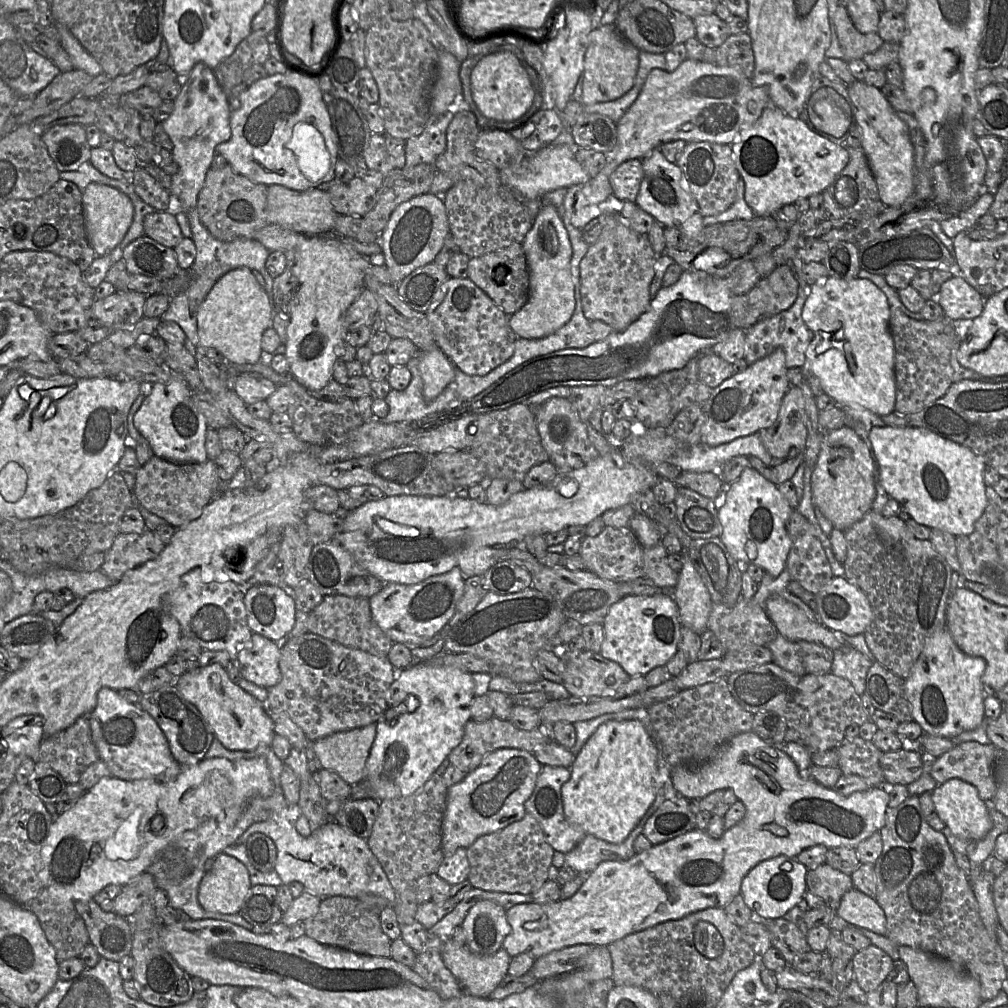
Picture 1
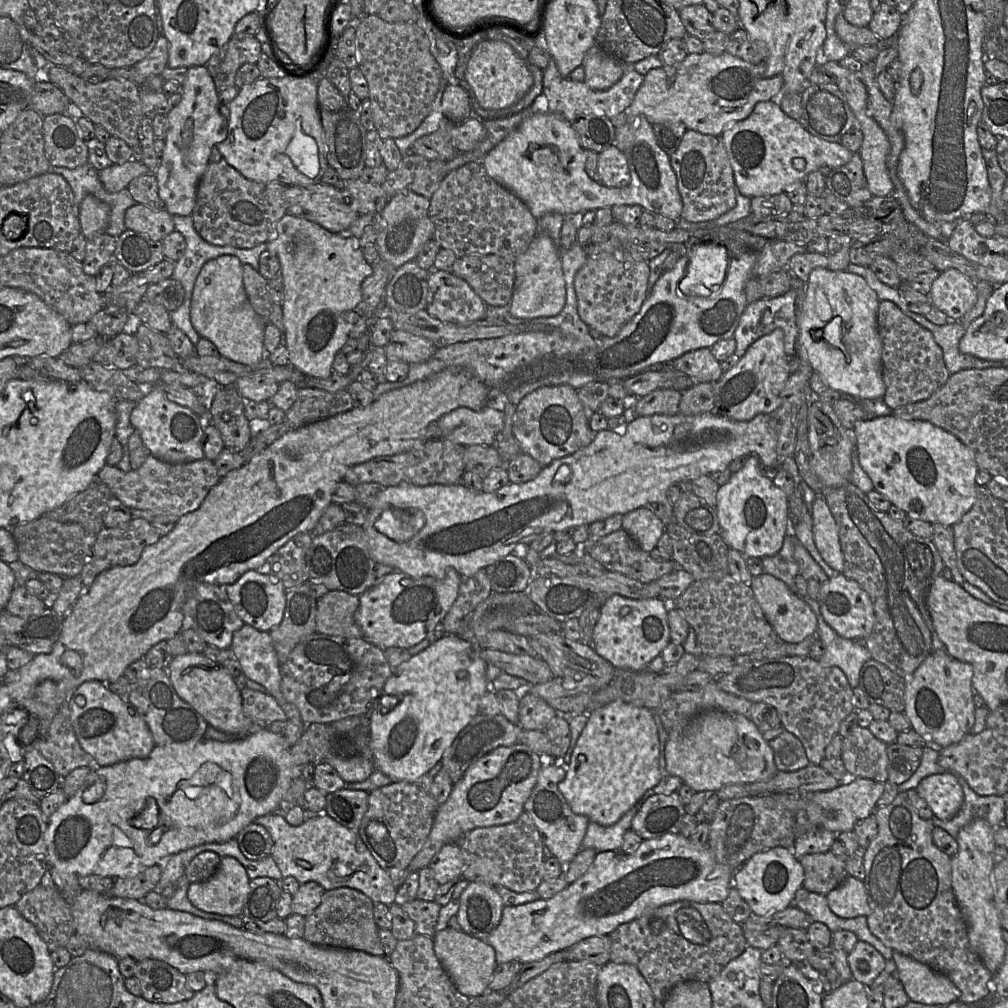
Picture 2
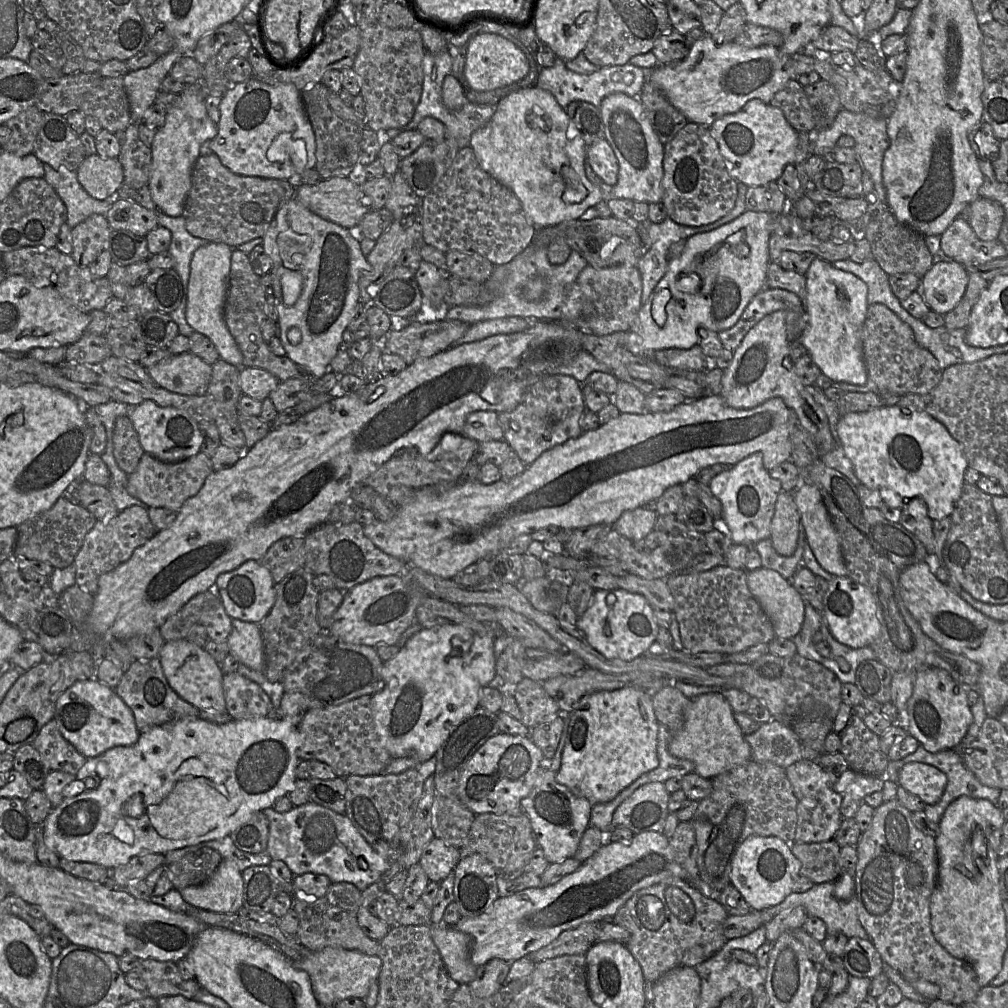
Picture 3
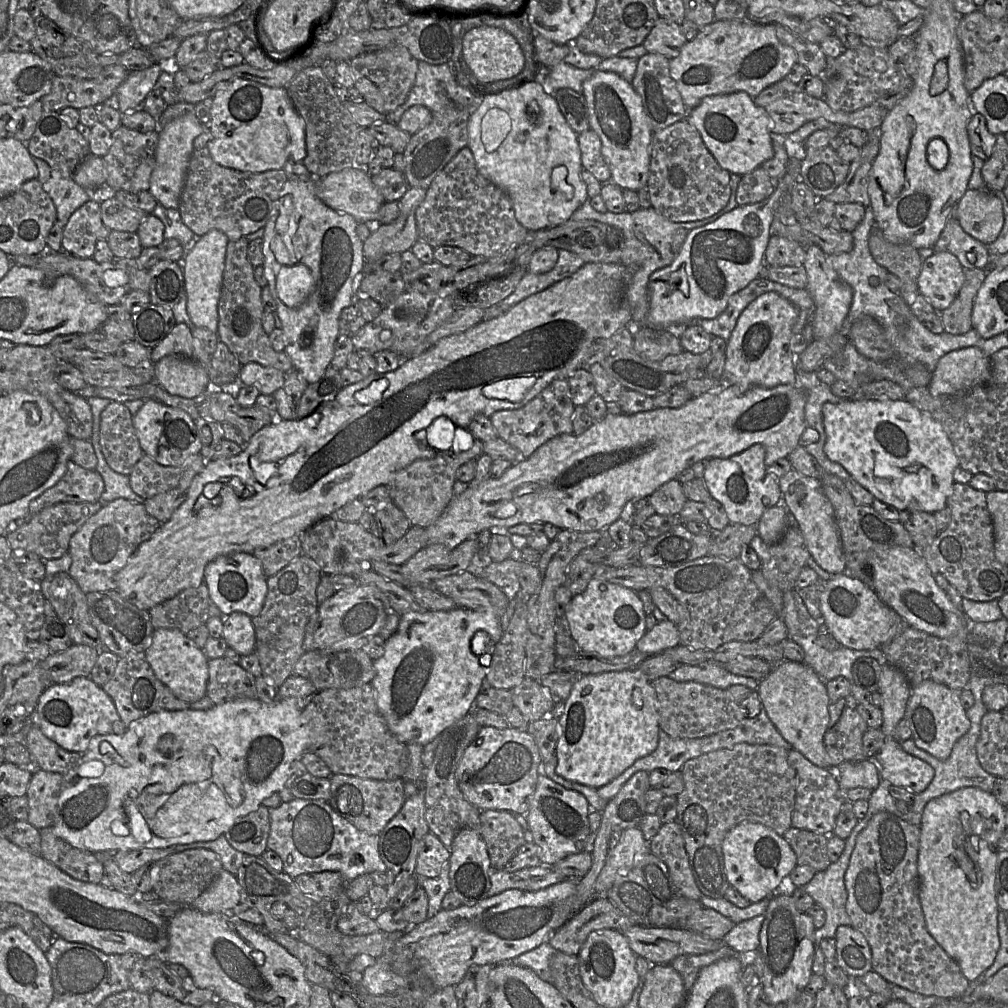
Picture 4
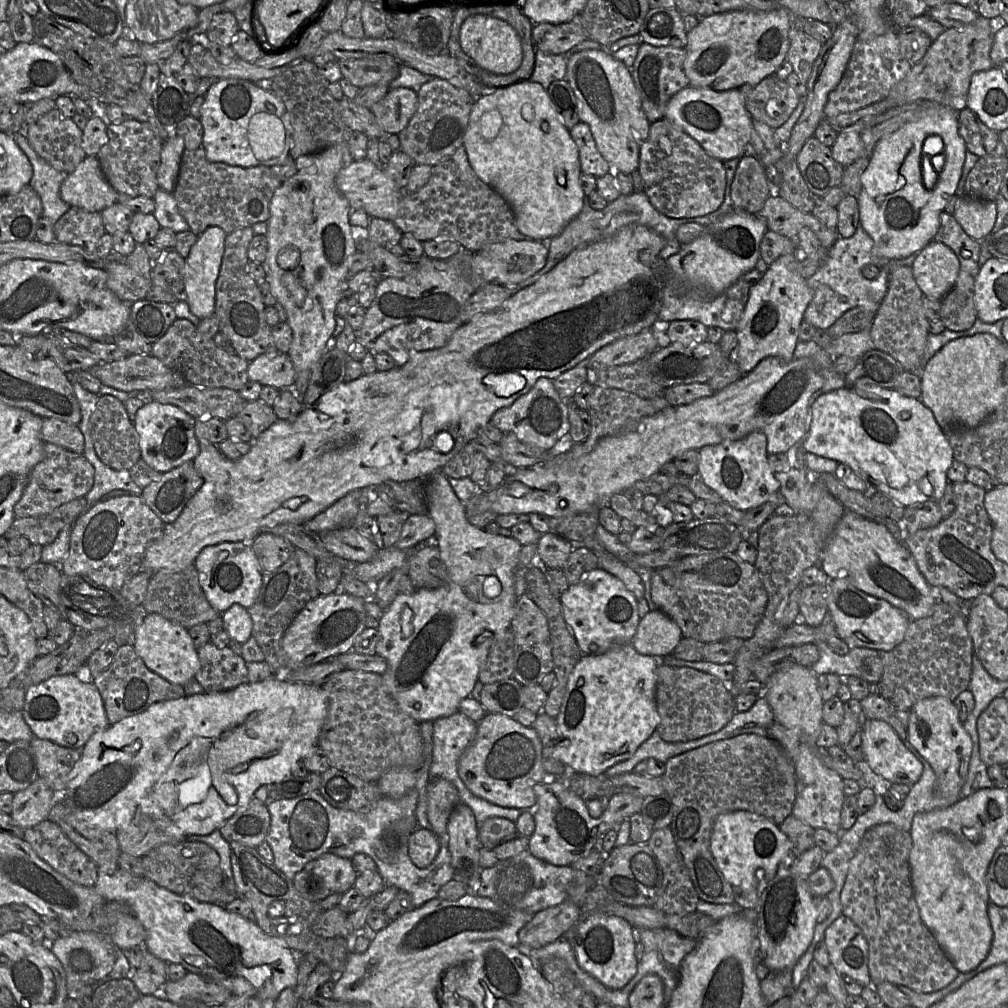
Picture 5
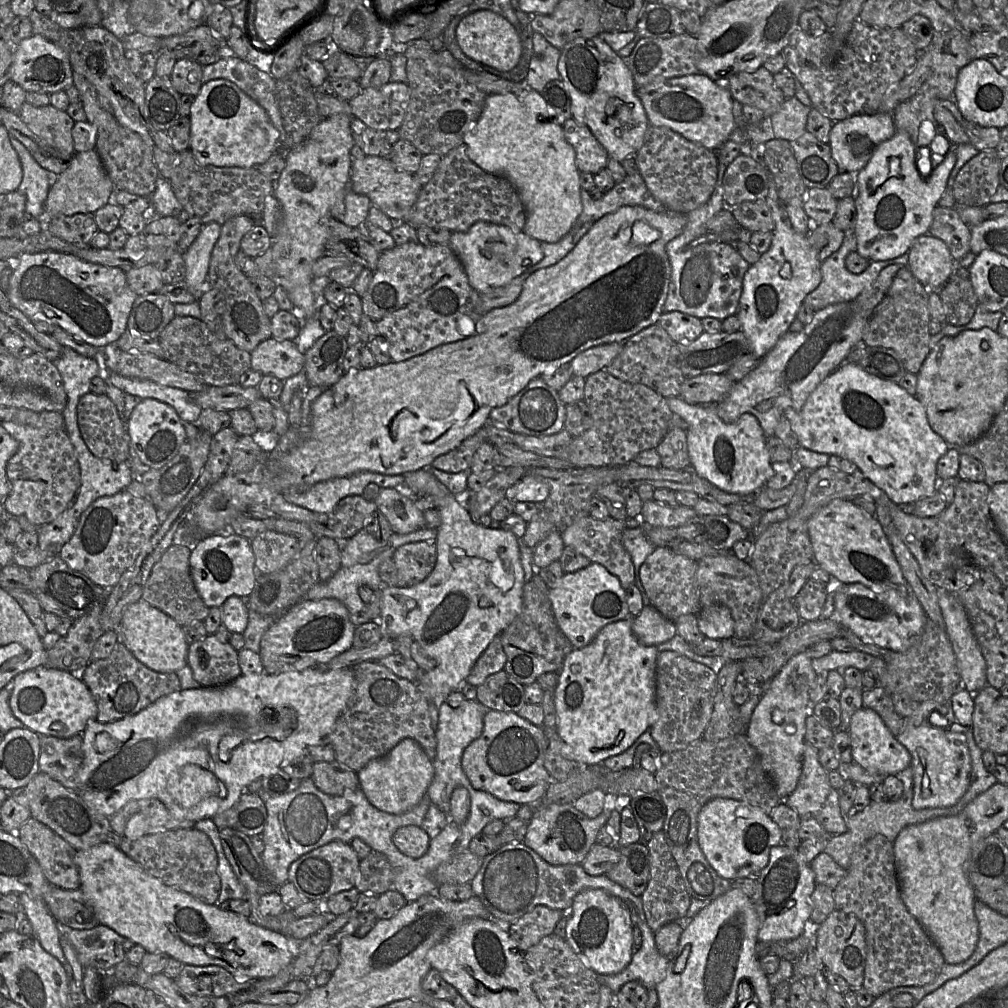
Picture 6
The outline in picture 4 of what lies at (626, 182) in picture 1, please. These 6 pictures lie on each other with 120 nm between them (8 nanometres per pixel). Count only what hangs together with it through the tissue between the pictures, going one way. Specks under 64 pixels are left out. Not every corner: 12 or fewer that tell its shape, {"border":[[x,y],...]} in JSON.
{"border":[[593,129],[577,136],[581,163],[601,183],[611,172]]}

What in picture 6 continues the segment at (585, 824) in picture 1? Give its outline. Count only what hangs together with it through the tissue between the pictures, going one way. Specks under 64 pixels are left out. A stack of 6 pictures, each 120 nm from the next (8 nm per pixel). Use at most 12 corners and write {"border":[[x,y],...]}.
{"border":[[632,619],[565,655],[562,755],[626,751],[658,718],[656,646]]}

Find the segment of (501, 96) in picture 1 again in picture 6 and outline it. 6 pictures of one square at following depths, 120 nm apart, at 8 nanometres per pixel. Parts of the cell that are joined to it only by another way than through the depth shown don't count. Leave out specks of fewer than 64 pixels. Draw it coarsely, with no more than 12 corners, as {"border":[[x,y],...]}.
{"border":[[490,10],[462,18],[465,55],[500,72],[522,59],[516,29]]}

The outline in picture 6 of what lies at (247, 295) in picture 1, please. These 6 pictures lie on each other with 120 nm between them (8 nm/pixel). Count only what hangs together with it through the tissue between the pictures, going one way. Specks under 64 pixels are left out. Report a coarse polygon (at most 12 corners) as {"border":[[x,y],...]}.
{"border":[[220,224],[204,225],[183,253],[184,281],[196,300],[206,290]]}

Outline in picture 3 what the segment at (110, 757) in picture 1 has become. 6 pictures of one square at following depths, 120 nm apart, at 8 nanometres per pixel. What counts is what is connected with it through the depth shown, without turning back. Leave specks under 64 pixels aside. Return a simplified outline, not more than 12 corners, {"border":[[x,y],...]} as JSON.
{"border":[[95,678],[58,698],[54,719],[86,758],[140,736],[132,710]]}

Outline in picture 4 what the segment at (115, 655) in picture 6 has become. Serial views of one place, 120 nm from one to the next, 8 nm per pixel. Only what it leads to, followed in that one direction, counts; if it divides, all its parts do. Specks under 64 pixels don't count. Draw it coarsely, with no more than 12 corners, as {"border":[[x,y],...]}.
{"border":[[144,652],[119,658],[102,688],[126,726],[191,709],[155,676]]}

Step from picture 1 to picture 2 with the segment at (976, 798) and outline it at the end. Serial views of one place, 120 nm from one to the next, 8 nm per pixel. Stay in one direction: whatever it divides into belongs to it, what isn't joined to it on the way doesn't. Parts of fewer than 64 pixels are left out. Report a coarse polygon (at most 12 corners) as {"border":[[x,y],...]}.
{"border":[[948,771],[925,777],[915,790],[934,816],[952,819],[964,802]]}

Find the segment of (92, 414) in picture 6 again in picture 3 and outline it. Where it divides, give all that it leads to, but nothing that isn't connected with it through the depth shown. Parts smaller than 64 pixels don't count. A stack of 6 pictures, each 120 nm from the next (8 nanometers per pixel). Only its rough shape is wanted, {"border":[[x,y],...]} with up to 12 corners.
{"border":[[129,416],[118,417],[113,455],[131,474],[144,450]]}

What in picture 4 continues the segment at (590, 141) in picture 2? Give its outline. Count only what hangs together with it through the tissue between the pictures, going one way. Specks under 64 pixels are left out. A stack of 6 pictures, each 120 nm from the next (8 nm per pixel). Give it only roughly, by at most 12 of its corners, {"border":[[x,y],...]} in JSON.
{"border":[[560,88],[553,96],[576,134],[590,129],[582,93]]}

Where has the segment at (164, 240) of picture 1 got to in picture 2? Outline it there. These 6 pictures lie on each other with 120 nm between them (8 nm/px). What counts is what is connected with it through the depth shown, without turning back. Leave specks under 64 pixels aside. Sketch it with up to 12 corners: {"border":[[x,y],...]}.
{"border":[[138,203],[126,210],[126,230],[161,242],[175,231],[167,210]]}

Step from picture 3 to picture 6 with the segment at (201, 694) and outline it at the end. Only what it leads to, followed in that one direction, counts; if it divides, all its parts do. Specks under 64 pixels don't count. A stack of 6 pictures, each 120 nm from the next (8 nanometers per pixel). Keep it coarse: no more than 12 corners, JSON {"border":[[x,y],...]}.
{"border":[[139,600],[119,641],[156,672],[187,665],[189,644],[172,617]]}

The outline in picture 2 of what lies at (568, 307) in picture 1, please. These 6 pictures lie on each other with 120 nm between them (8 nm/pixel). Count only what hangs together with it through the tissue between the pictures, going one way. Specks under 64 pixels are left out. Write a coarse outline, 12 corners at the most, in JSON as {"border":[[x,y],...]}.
{"border":[[537,234],[515,260],[509,310],[531,320],[566,303],[560,247]]}

